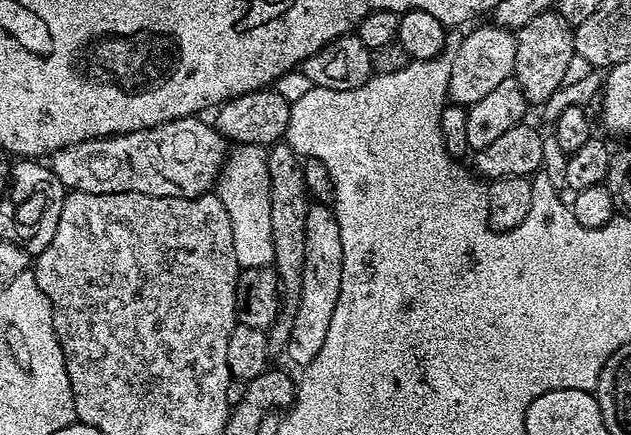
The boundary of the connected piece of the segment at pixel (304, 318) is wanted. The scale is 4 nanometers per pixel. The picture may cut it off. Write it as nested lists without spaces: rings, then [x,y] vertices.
[[[310,206],[306,209],[306,241],[304,242],[304,270],[302,271],[301,302],[292,322],[292,334],[288,338],[284,355],[294,364],[305,366],[320,354],[328,325],[336,311],[336,298],[340,298],[340,274],[344,270],[344,249],[340,243],[340,228],[334,221],[333,211],[326,206]]]

